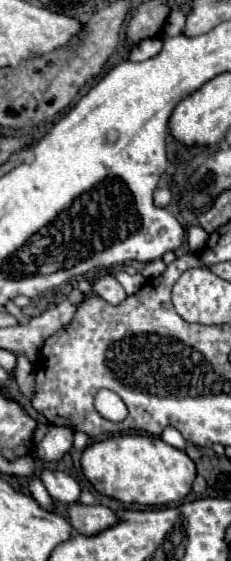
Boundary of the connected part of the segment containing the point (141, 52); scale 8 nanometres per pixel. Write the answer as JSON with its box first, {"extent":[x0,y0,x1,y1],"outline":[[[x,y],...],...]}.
{"extent":[129,39,163,61],"outline":[[[145,39],[141,41],[137,47],[133,47],[133,51],[129,53],[129,59],[131,61],[147,61],[149,57],[155,57],[163,47],[163,41],[161,39]]]}

